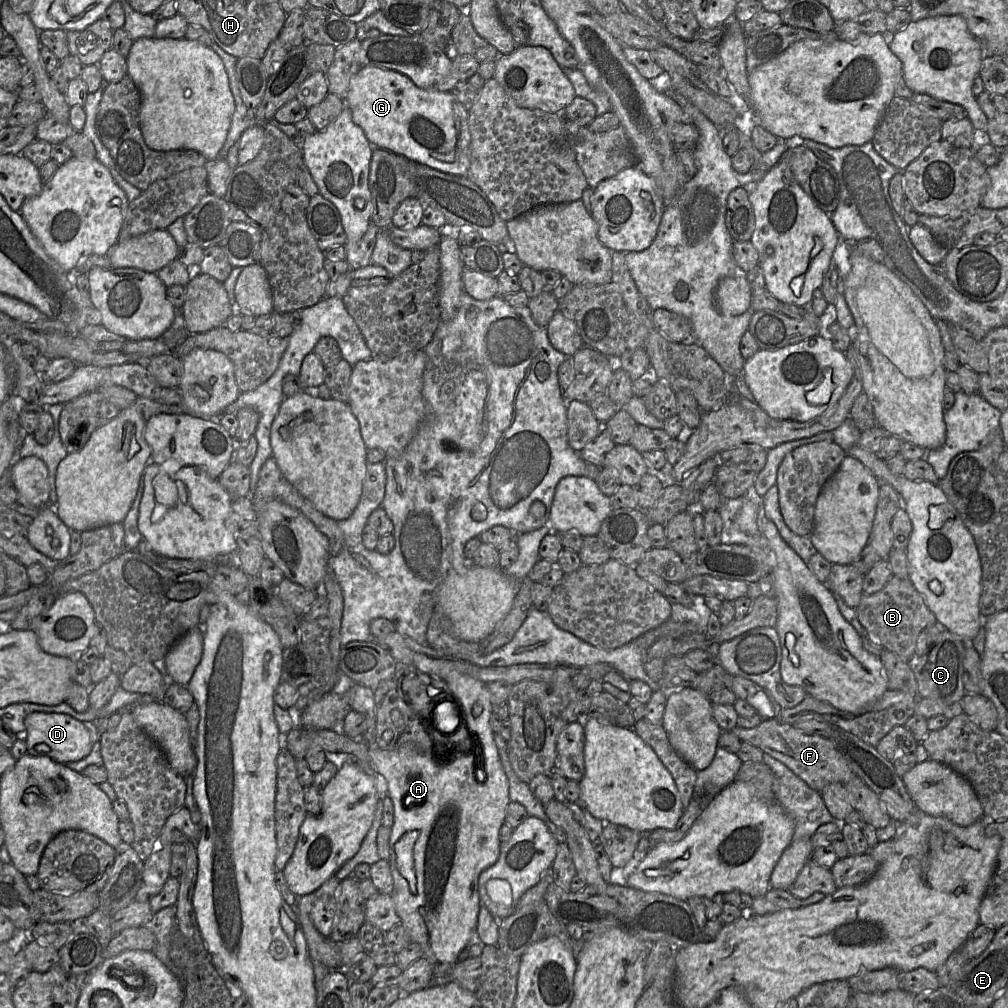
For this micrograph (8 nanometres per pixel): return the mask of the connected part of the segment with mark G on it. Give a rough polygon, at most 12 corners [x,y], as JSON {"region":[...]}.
{"region":[[362,66],[344,101],[379,148],[466,177],[469,110]]}

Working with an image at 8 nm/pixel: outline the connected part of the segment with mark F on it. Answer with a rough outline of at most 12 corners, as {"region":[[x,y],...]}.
{"region":[[777,718],[731,731],[818,792],[858,777],[829,738]]}

